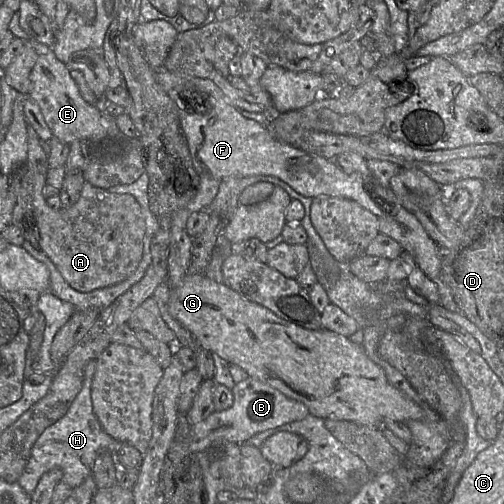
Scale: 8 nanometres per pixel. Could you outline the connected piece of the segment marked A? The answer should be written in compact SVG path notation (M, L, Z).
M28 124L27 166L33 174L33 206L42 251L56 265L67 283L80 292L92 292L98 289L116 286L130 278L139 267L144 256L144 244L147 236L147 223L143 208L130 194L116 194L106 189L84 182L79 200L70 208L54 210L47 203L44 188L47 185L48 156L41 146L41 139Z

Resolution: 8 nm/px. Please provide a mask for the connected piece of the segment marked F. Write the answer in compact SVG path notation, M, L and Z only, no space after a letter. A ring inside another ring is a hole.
M166 69L156 70L156 79L169 97L177 106L180 124L188 142L194 166L199 174L210 174L218 180L228 177L246 177L253 175L272 175L289 184L297 193L307 198L314 198L319 195L329 195L351 199L359 203L377 217L385 216L383 204L375 201L368 190L368 181L373 178L366 178L358 173L346 173L335 160L309 153L298 146L285 143L278 139L268 124L261 124L256 120L245 117L241 110L228 102L222 90L210 78L200 78L184 73L176 73ZM188 85L188 95L183 95L183 87ZM193 89L204 89L211 97L211 106L200 105L199 102L191 102L188 99Z

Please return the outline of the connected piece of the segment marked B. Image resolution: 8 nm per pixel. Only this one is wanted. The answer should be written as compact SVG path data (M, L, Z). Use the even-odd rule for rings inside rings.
M253 379L239 384L235 402L231 409L214 412L204 421L193 425L189 450L191 452L202 452L214 442L243 444L258 433L302 421L308 415L309 411L302 403L289 398L282 391L264 381Z

